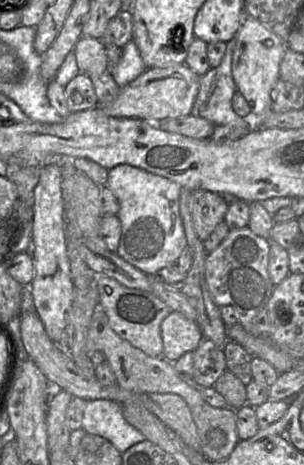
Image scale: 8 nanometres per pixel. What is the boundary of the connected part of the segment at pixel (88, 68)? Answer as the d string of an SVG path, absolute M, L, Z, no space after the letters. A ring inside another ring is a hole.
M81 36L73 51L80 73L91 78L110 70L105 45L101 40Z

